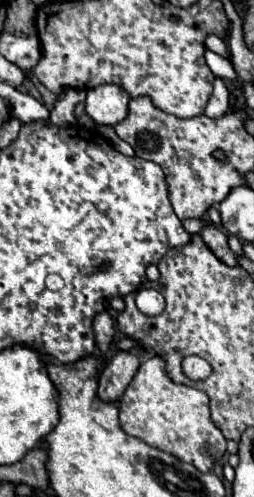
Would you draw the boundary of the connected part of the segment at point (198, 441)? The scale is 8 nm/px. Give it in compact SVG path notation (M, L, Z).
M151 356L139 366L135 378L121 396L119 420L129 436L141 438L149 446L193 464L199 472L209 472L215 460L223 458L227 452L227 440L211 420L207 394L183 384L173 384L165 376L165 364L159 356Z

